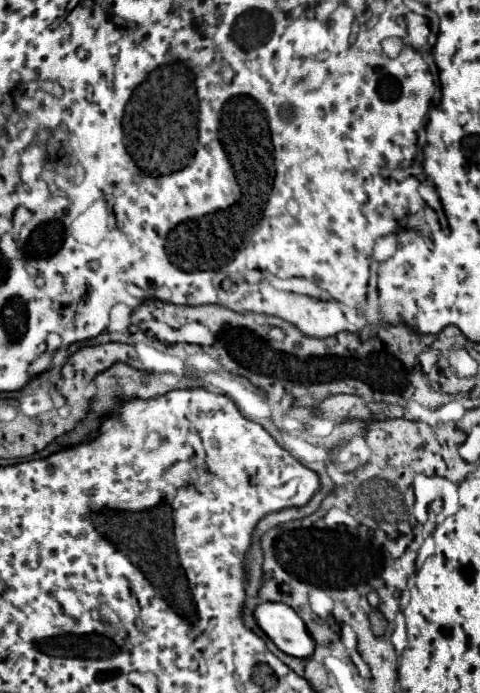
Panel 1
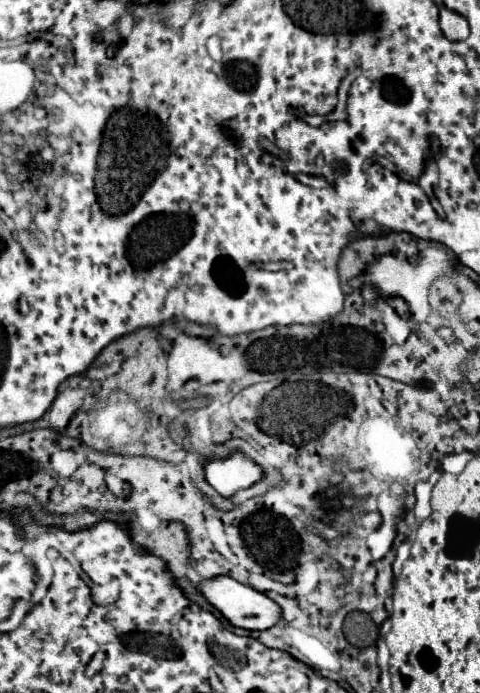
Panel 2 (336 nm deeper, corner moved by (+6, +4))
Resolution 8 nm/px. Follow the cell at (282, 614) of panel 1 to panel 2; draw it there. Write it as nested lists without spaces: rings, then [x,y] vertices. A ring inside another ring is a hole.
[[[217,575],[211,579],[203,579],[201,583],[197,583],[199,593],[207,599],[209,605],[213,605],[231,625],[235,627],[243,627],[243,629],[269,629],[277,623],[277,619],[281,617],[281,609],[275,601],[271,601],[267,595],[255,591],[249,585],[243,585],[227,575]]]

